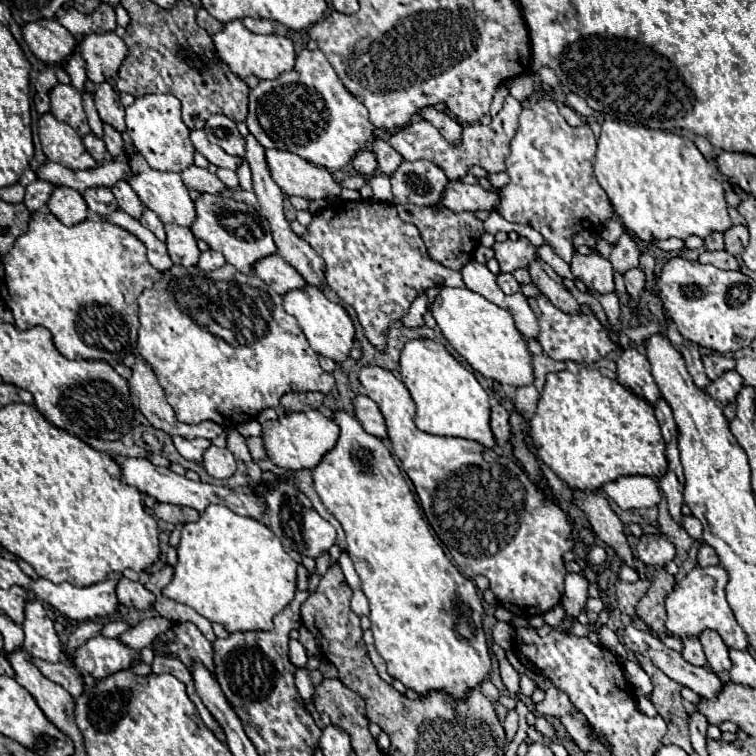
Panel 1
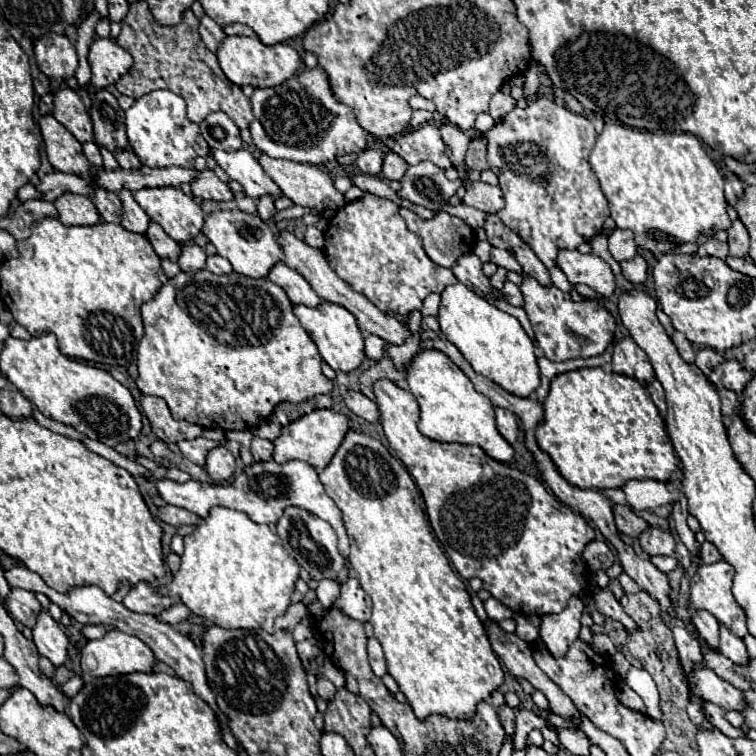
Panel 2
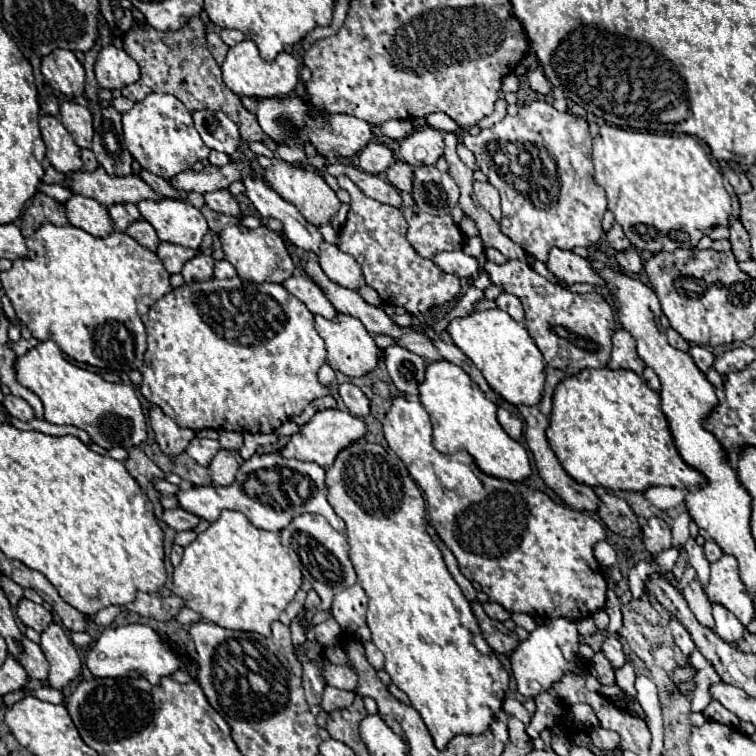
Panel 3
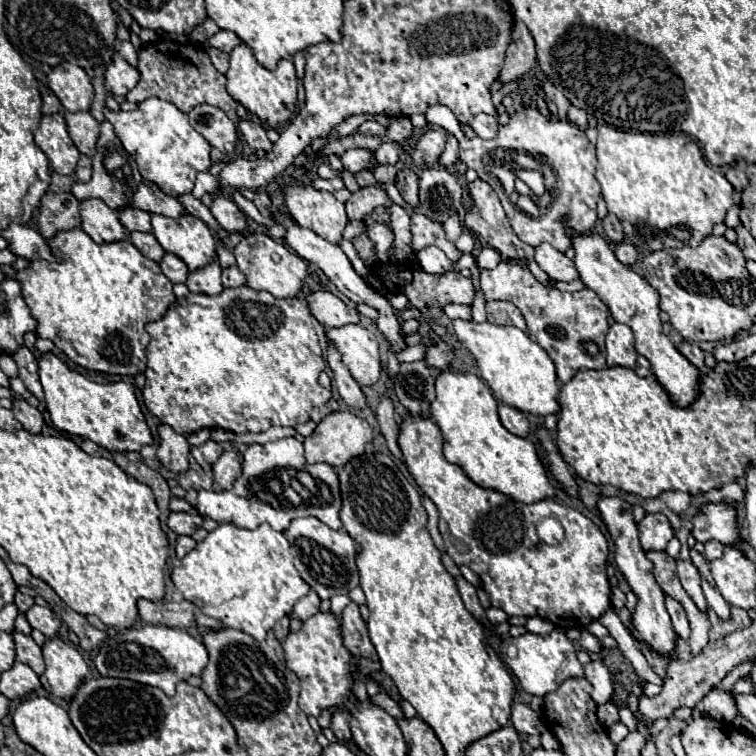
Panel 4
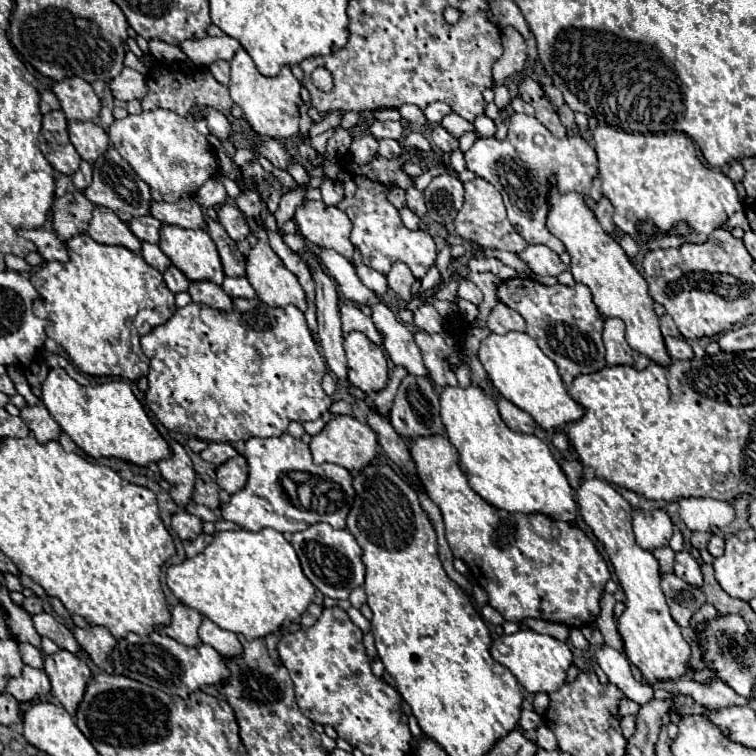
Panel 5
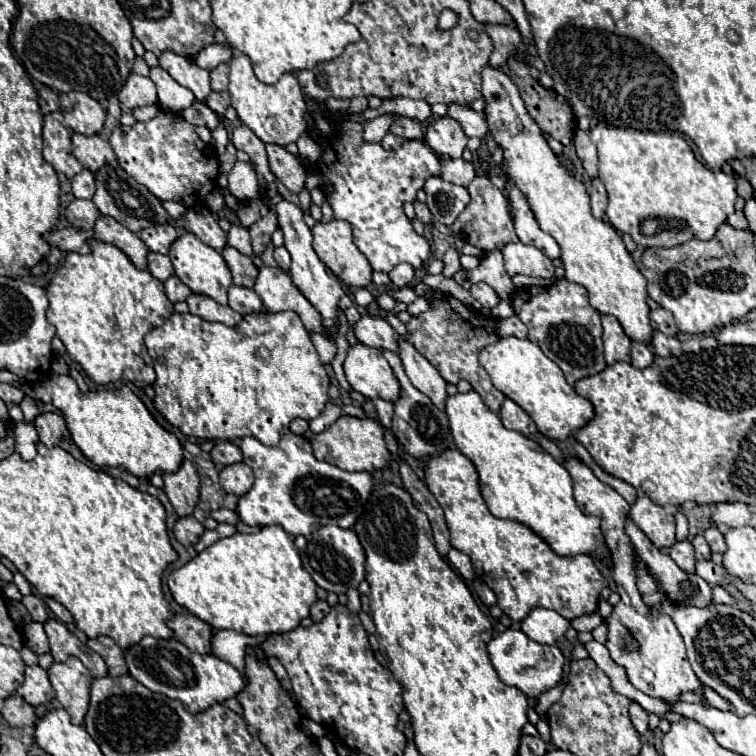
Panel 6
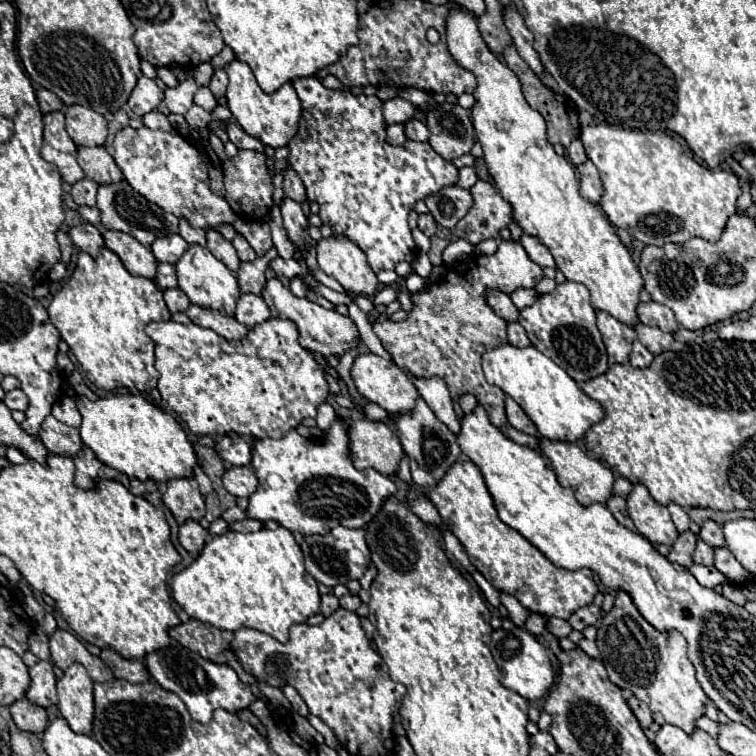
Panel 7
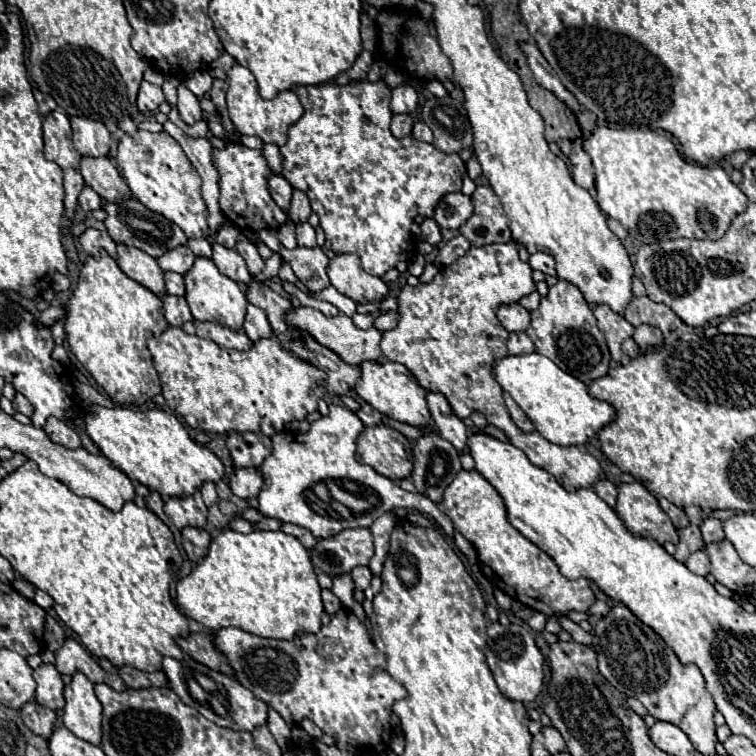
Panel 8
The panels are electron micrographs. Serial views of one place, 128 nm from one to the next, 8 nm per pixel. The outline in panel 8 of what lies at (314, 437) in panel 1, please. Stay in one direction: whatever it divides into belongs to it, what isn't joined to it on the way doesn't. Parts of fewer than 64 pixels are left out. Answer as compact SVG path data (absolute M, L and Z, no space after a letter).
M386 424L366 426L360 432L356 446L358 446L358 460L362 464L372 466L378 474L390 480L410 476L412 444L398 430Z

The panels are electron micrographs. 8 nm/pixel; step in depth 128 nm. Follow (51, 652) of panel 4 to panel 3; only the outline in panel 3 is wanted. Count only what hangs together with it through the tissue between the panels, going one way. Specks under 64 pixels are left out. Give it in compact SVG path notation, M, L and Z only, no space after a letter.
M52 622L40 636L40 648L50 662L48 682L52 688L62 690L72 678L80 674L78 652L72 640L64 634L64 628L56 622Z

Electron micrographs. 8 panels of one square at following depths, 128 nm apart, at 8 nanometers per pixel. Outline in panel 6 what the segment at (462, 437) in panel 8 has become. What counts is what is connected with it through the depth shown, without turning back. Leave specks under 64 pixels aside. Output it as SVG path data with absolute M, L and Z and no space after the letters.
M406 340L398 342L398 356L410 382L418 390L422 390L440 410L444 410L448 394L446 394L446 380L440 376L440 372L422 354L418 354L418 350Z

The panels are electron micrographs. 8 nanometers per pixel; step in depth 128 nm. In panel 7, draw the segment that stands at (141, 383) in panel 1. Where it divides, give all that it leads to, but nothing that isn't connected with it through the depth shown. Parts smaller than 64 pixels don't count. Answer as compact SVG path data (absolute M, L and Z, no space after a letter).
M194 476L168 480L164 492L164 504L170 508L178 524L184 524L186 520L198 522L206 512L204 498L198 490L198 482Z

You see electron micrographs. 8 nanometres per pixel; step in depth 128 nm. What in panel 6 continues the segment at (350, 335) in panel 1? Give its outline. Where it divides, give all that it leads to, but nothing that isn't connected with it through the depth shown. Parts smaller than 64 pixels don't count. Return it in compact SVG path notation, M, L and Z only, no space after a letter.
M356 342L348 348L348 356L344 360L344 374L350 386L368 398L382 398L396 402L398 400L398 380L390 364L386 362L382 350L364 346Z

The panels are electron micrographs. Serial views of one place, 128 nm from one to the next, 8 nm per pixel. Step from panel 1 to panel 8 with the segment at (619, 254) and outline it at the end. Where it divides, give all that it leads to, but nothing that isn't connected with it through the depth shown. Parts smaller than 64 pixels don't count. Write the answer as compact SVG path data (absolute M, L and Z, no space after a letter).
M574 140L574 152L570 156L572 164L572 178L578 186L586 190L594 190L594 166L590 156L582 150L582 140Z

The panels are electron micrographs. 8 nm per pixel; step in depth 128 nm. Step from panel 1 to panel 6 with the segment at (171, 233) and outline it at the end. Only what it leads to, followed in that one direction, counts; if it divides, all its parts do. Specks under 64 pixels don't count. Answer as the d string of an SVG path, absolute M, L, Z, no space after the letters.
M190 294L186 298L190 312L202 316L208 322L222 322L226 326L236 326L242 316L238 312L234 312L230 306L222 306L218 304L214 298L210 296L202 296L202 294Z

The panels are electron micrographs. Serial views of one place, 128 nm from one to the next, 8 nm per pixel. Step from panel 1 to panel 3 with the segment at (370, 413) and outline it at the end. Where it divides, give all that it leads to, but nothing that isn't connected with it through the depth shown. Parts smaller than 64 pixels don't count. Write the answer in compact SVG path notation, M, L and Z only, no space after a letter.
M340 384L340 398L344 400L346 408L358 416L358 418L364 418L370 414L370 400L364 396L364 392L354 386L354 384Z

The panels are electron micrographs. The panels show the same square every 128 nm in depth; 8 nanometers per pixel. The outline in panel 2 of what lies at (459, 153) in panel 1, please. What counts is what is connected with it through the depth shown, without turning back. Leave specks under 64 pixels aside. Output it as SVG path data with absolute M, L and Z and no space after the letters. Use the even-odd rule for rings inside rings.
M422 124L416 130L396 138L394 152L402 156L408 164L418 164L422 160L430 160L440 168L450 168L452 162L446 156L446 146L440 138L440 130L434 124ZM476 132L476 136L469 144L465 163L470 169L478 172L489 169L488 160L486 160L486 138L480 132Z

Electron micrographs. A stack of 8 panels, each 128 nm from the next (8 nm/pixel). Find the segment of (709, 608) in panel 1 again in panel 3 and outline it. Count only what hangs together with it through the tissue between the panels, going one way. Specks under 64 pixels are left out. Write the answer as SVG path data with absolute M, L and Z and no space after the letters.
M724 554L718 562L712 562L710 568L710 580L704 586L708 600L722 604L744 626L748 626L754 618L754 602L744 592L744 584L738 574L738 560L734 556Z

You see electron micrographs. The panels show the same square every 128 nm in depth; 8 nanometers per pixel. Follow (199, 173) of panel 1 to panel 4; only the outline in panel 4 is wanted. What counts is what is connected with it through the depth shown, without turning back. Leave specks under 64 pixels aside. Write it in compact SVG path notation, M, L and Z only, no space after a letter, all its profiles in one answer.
M214 194L210 212L218 220L218 224L228 232L242 232L246 228L246 214L228 196Z

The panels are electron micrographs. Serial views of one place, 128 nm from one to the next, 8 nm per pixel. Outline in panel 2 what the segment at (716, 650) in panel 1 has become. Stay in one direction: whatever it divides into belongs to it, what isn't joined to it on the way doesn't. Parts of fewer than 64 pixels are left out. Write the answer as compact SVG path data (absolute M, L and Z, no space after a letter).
M690 610L690 616L694 618L694 628L698 632L698 636L706 642L706 646L710 650L718 650L718 644L720 644L720 626L718 626L718 620L712 616L712 614L706 614L706 612L696 612L696 610Z

